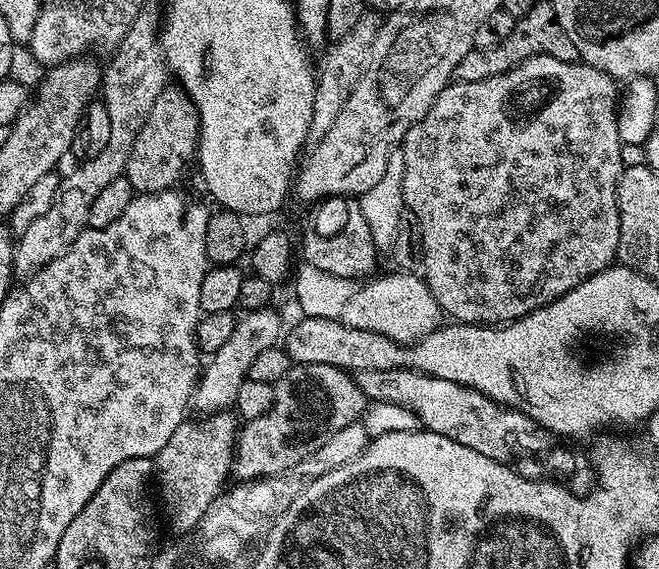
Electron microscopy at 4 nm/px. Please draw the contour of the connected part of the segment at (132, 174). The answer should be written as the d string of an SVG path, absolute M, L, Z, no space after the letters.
M179 86L164 88L162 94L158 94L154 106L150 106L146 126L142 126L130 154L126 175L133 193L167 192L175 189L179 185L176 183L184 176L184 167L191 160L193 163L197 155L199 138L200 119L192 99Z

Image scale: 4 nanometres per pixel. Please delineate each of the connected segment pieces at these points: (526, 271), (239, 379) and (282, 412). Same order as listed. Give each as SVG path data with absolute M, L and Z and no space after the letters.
M553 56L526 58L514 70L482 82L452 82L438 94L434 106L404 136L404 173L402 194L404 207L418 218L422 226L424 266L422 279L428 283L430 294L438 302L445 317L461 324L491 324L499 326L522 318L574 290L586 278L613 267L617 259L620 211L618 210L618 178L624 173L625 149L618 138L618 84L610 74L580 60L562 62Z
M269 306L244 312L237 319L234 334L230 334L230 342L225 342L219 350L207 357L194 393L194 408L200 411L197 413L211 414L231 409L236 403L242 382L249 380L248 371L250 366L254 366L254 358L258 358L262 350L270 350L281 343L280 316L274 309Z
M293 363L291 370L274 385L274 402L270 410L239 429L231 475L240 482L282 476L298 466L302 458L310 458L310 454L330 442L338 430L357 423L365 411L366 397L357 386L353 373L325 364Z

